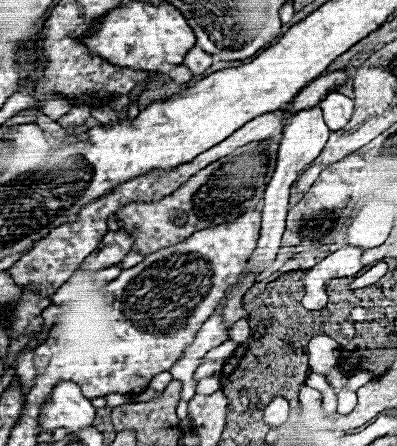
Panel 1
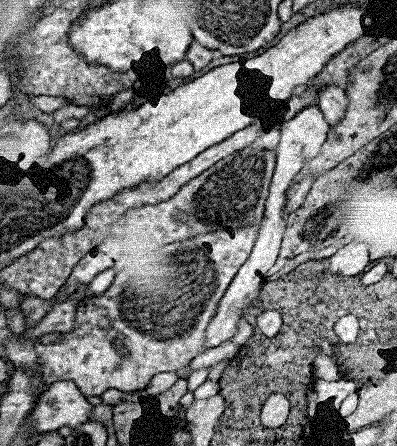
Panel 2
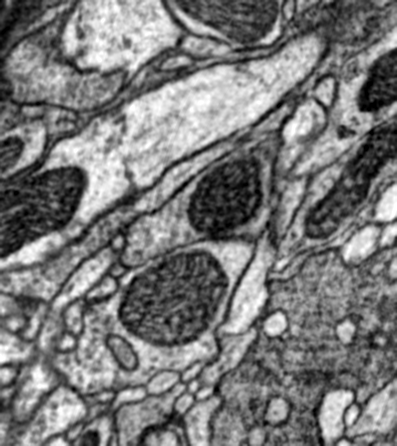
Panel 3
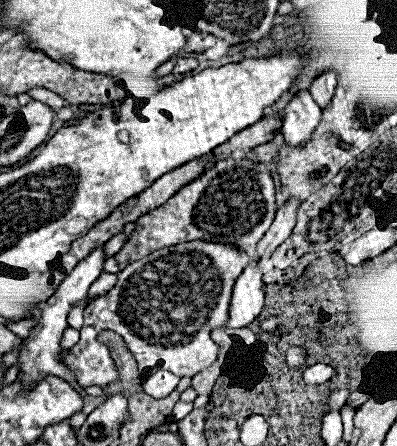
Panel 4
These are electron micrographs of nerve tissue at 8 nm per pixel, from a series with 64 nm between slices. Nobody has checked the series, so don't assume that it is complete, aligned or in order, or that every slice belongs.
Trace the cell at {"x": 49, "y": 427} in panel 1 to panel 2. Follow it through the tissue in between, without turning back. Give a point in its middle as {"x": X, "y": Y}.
{"x": 63, "y": 405}

